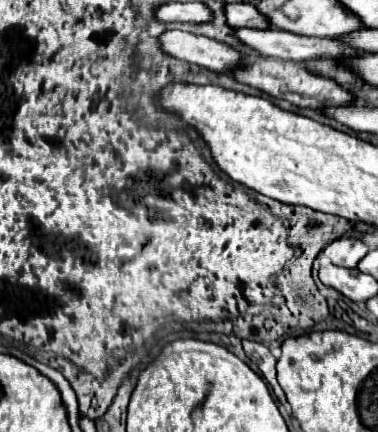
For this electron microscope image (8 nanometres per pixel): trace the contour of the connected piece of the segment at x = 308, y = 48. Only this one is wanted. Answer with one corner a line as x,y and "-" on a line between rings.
236,29
236,37
260,55
292,59
296,63
304,63
304,59
322,59
322,55
342,55
342,51
346,51
346,47
334,39
302,37
280,29

